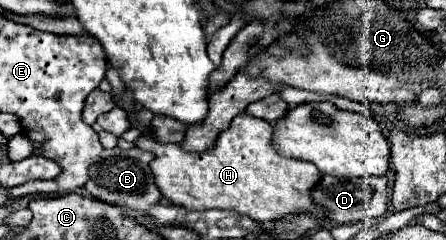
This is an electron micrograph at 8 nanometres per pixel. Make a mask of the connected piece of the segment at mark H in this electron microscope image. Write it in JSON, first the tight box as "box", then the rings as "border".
{"box":[135,113,325,223],"border":[[[249,113],[233,117],[227,131],[219,133],[215,145],[207,151],[183,151],[179,143],[159,143],[149,129],[143,129],[135,147],[155,153],[151,171],[159,191],[185,209],[207,211],[225,209],[251,217],[257,223],[273,223],[291,213],[313,213],[317,219],[325,219],[321,209],[315,209],[309,191],[319,181],[319,169],[313,163],[281,157],[273,147],[273,125],[263,119],[255,119]]]}

